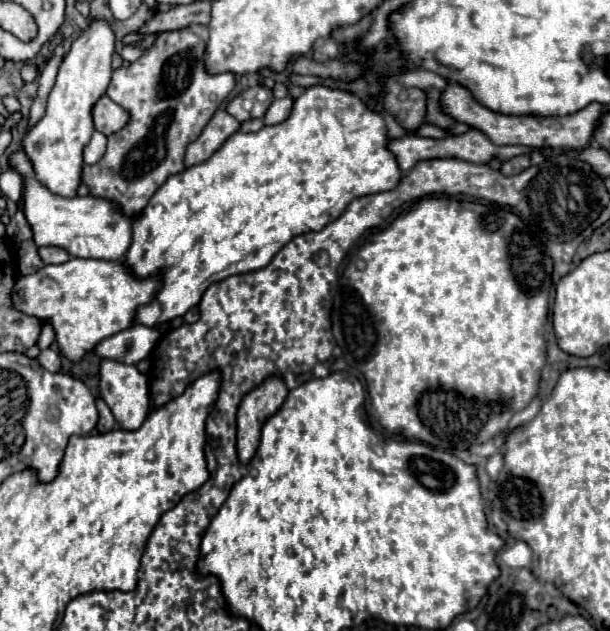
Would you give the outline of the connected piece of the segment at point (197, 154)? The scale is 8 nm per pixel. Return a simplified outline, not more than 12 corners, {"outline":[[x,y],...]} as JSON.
{"outline":[[217,110],[201,136],[187,146],[185,166],[211,158],[239,130],[239,122]]}

